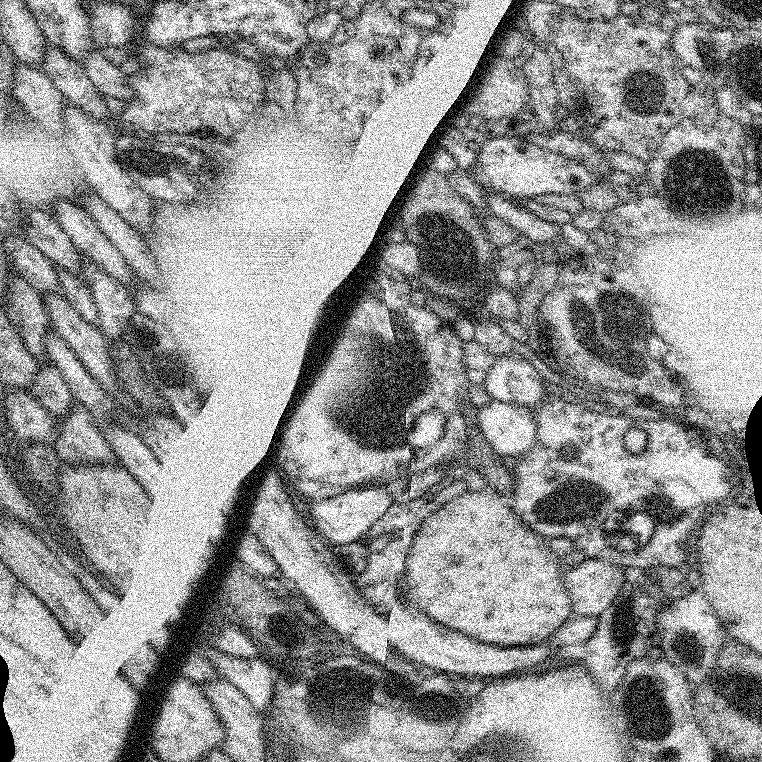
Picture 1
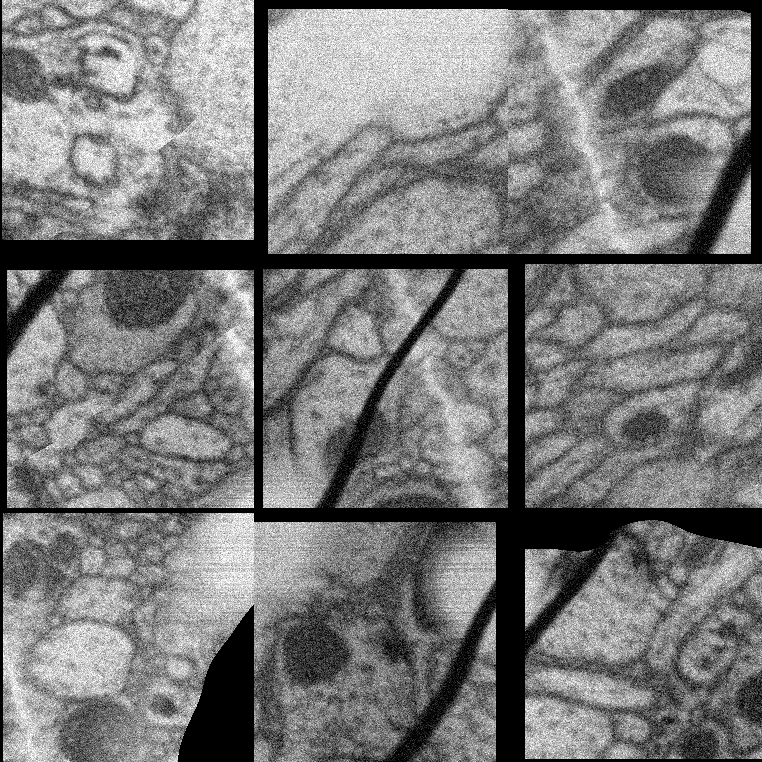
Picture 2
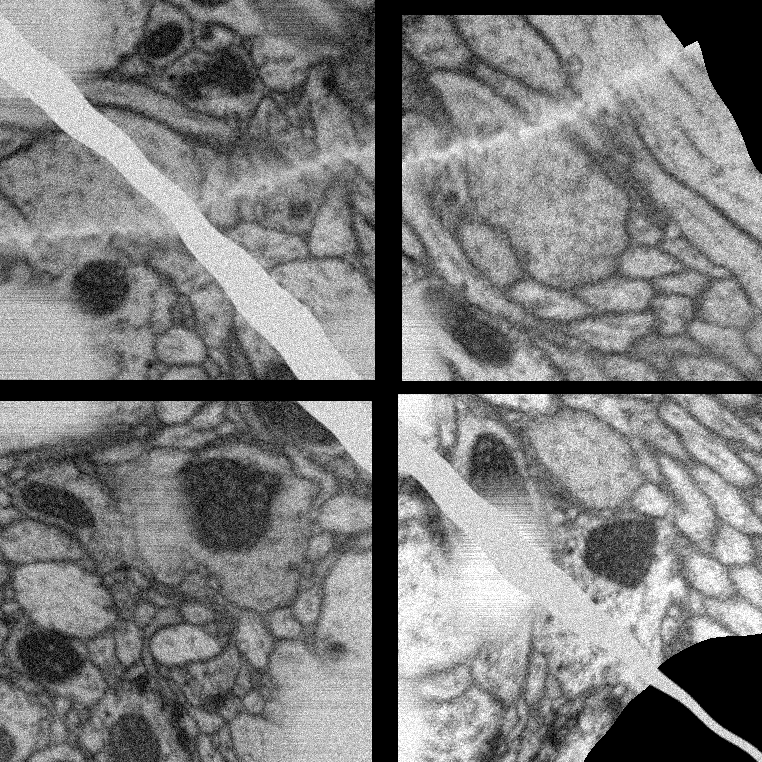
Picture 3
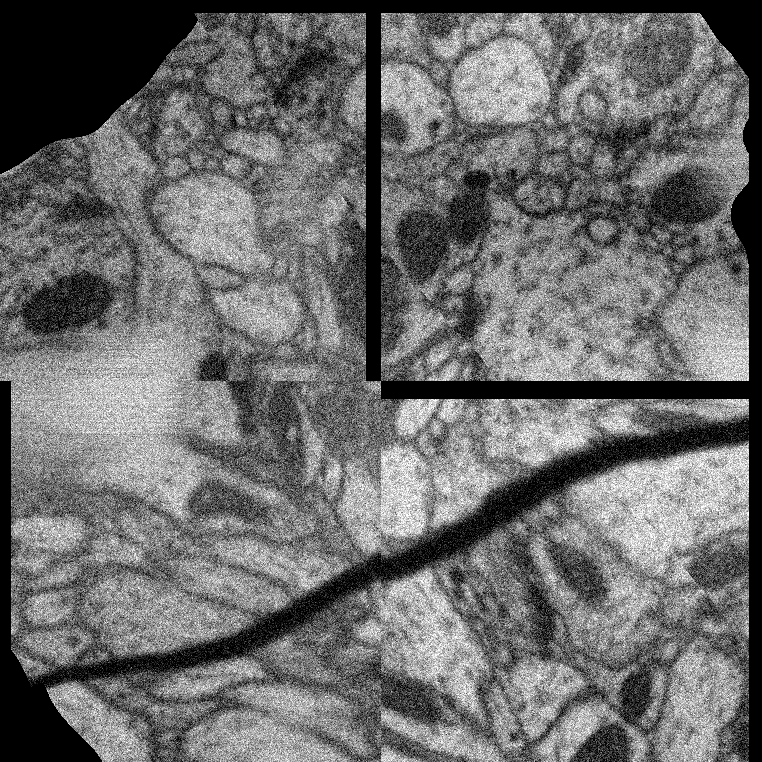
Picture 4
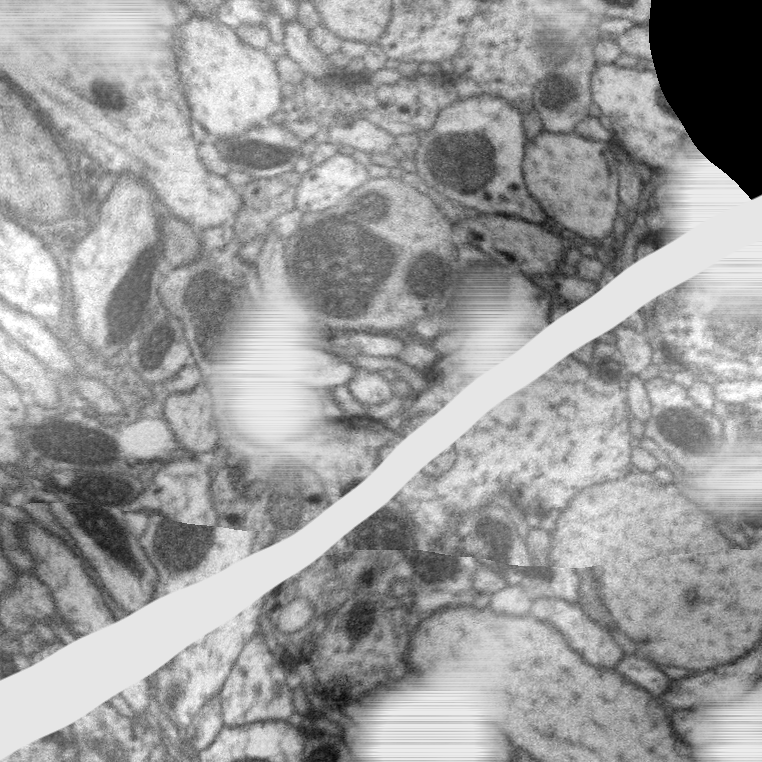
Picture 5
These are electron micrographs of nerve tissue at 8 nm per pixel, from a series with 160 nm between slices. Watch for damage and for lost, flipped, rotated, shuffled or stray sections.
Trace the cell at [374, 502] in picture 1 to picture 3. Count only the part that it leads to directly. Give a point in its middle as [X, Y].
[333, 233]

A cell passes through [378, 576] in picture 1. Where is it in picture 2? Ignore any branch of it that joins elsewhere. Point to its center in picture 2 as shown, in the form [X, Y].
[432, 289]

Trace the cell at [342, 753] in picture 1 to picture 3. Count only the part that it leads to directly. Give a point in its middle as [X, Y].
[207, 37]

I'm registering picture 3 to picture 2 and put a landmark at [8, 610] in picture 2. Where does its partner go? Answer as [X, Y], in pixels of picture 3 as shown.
[103, 544]

